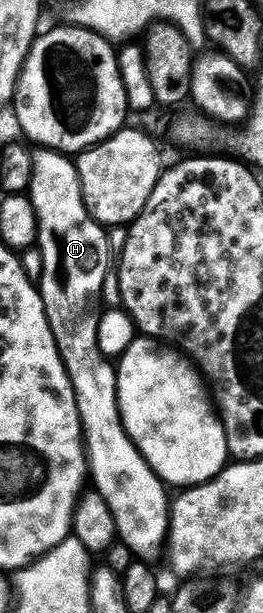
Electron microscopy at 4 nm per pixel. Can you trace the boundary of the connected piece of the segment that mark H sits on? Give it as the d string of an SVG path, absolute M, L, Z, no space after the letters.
M37 149L33 151L33 180L29 186L27 192L28 198L33 201L33 208L37 214L37 243L39 244L39 250L43 257L43 273L39 280L39 290L41 293L41 300L45 306L45 312L49 318L49 324L53 330L53 336L57 342L57 348L61 354L61 360L63 365L67 369L69 374L69 380L73 383L73 388L77 394L77 404L79 405L79 413L81 414L81 430L85 437L85 445L87 448L87 465L91 470L91 479L97 482L95 487L96 494L101 496L107 506L111 509L111 513L115 517L115 525L117 526L117 534L122 544L126 543L131 550L134 551L136 558L141 561L154 561L161 555L161 546L166 546L167 540L171 535L171 495L167 490L166 484L161 482L161 478L153 472L149 462L141 456L141 450L136 447L131 441L131 437L125 432L125 426L121 420L121 409L119 407L119 401L117 400L117 367L114 366L104 352L100 349L100 323L101 315L99 312L103 307L102 291L104 289L104 281L111 275L111 263L109 267L109 239L107 236L106 228L102 227L101 224L95 222L91 216L89 216L89 210L85 204L85 198L83 197L83 189L81 188L81 182L79 181L79 173L77 172L76 162L68 154L60 151L51 151L48 149Z

